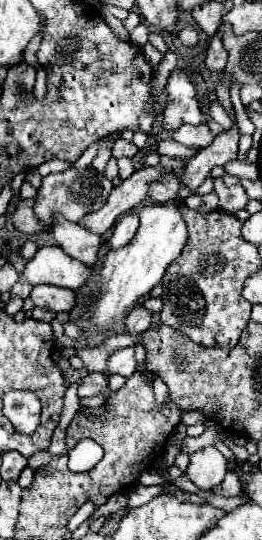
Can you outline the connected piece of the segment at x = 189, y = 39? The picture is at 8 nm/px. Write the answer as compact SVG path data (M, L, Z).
M184 26L180 32L178 32L178 40L184 44L184 46L196 46L198 40L200 40L200 32L196 26Z

